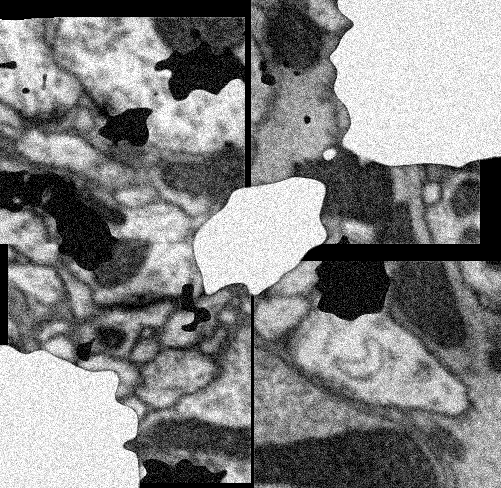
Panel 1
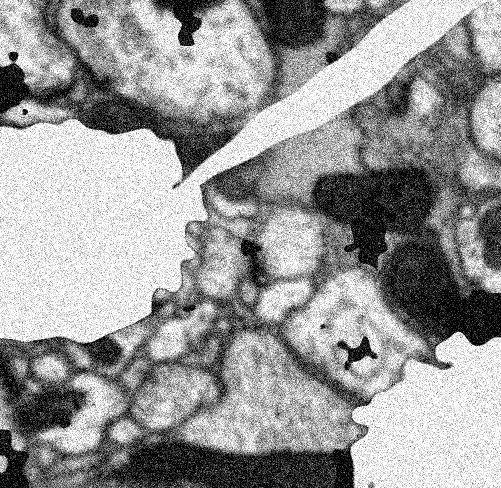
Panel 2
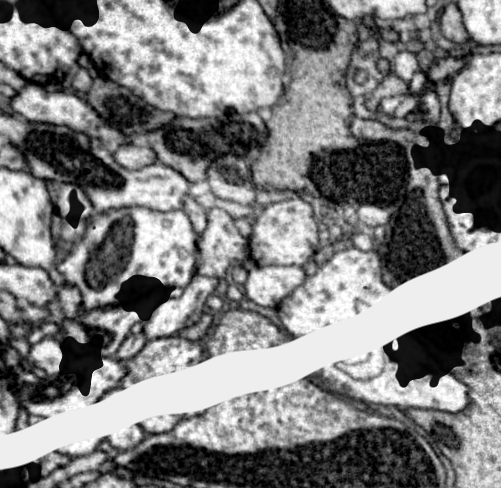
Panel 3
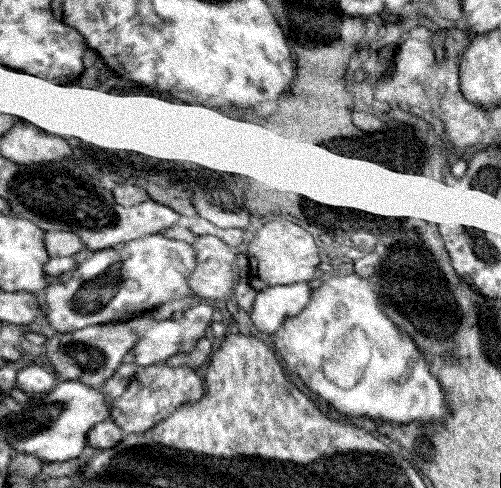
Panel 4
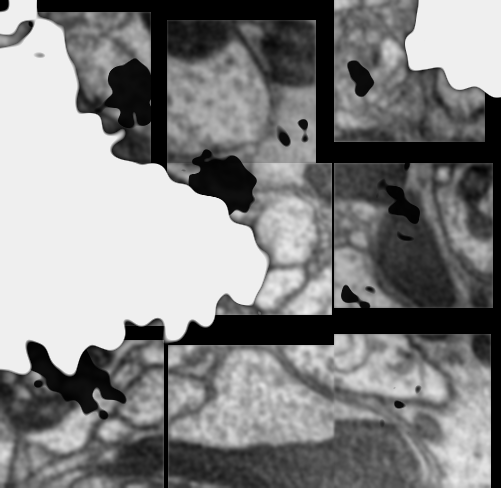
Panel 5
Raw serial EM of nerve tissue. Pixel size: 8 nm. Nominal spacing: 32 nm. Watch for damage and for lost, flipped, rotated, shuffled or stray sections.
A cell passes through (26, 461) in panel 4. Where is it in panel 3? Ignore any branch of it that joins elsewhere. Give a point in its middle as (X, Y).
(51, 460)

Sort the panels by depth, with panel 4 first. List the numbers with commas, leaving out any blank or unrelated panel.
4, 2, 5, 3, 1

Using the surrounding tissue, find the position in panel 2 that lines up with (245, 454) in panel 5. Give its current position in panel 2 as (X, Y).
(265, 461)

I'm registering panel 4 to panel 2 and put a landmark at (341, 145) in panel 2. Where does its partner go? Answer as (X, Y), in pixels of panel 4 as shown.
(335, 108)

